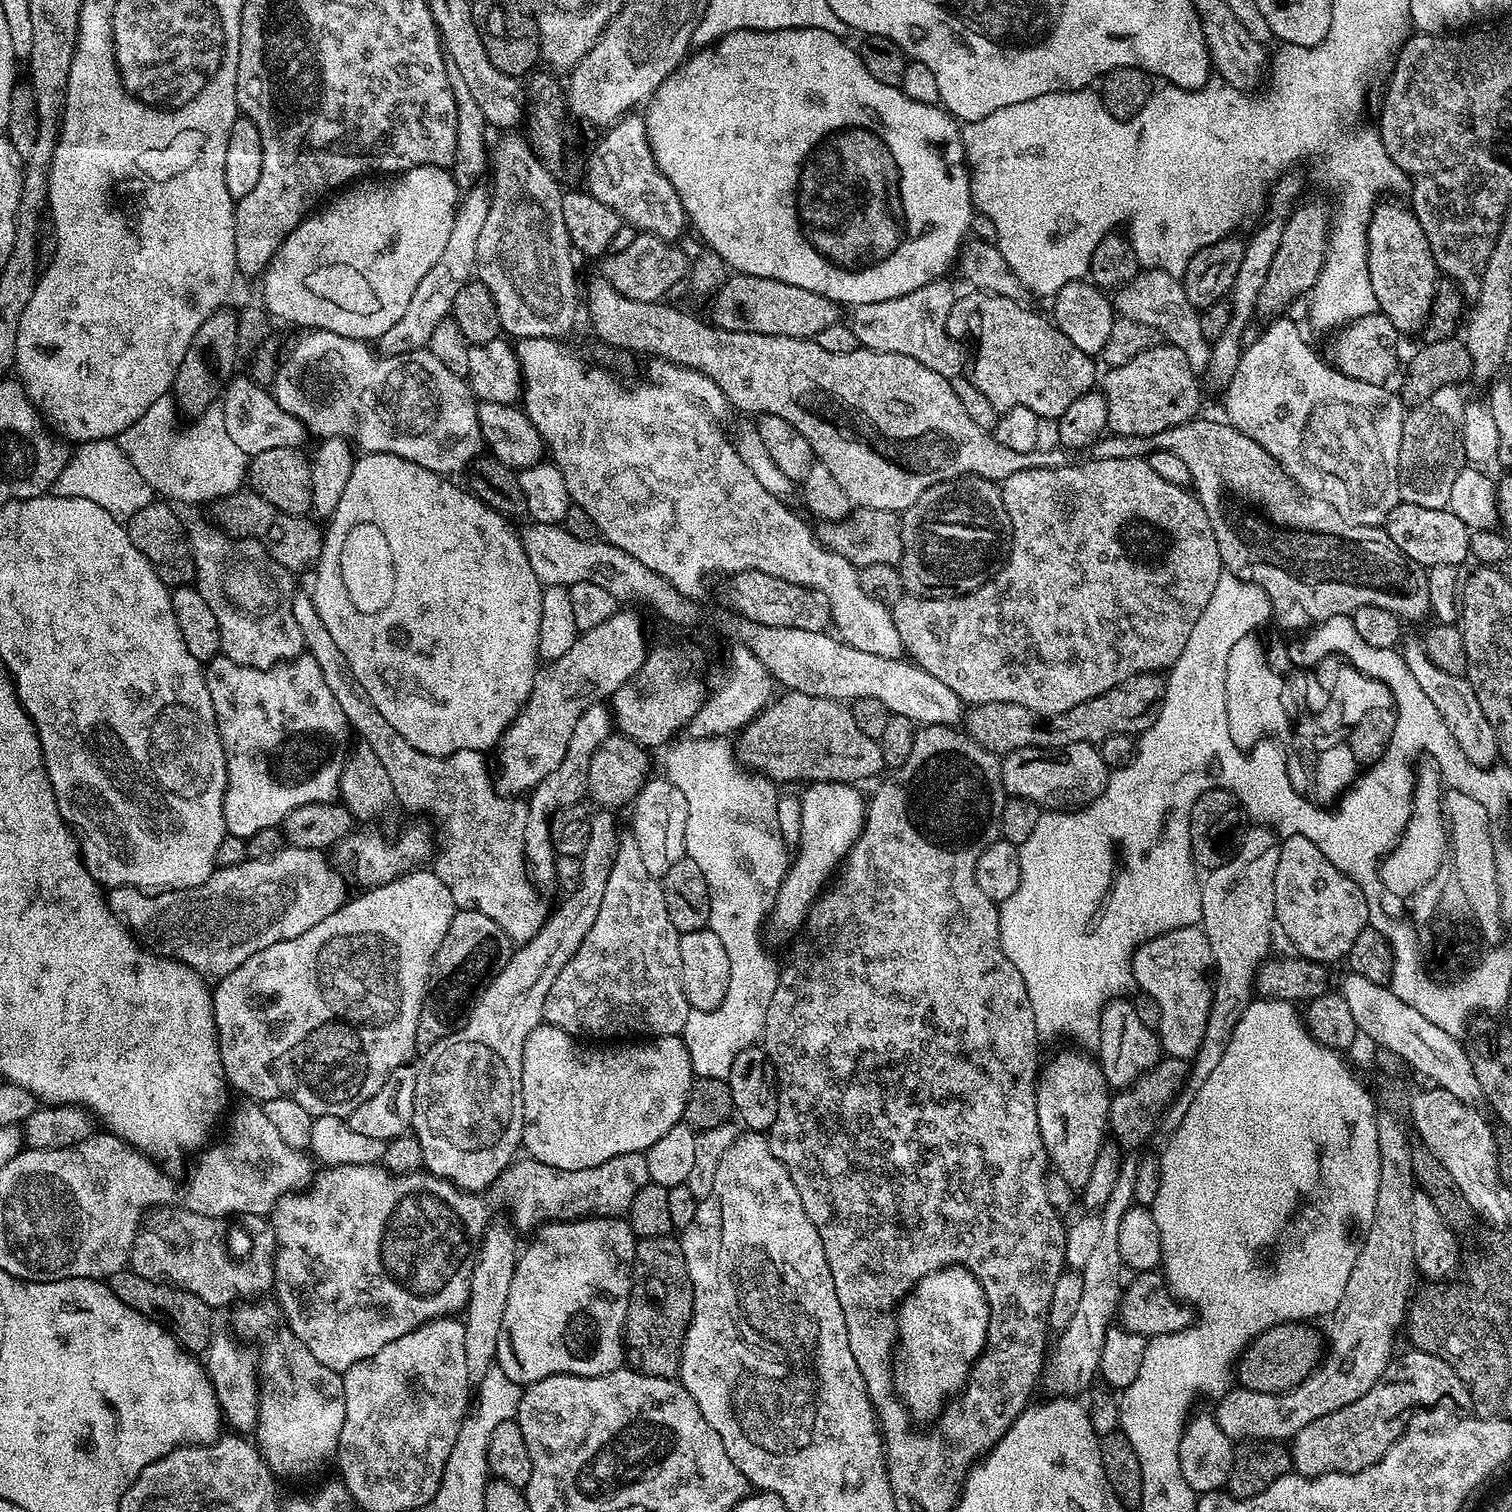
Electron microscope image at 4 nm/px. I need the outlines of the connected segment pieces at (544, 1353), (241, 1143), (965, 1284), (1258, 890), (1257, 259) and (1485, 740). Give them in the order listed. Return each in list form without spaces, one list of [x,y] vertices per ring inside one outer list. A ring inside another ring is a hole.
[[[594,1216],[585,1218],[583,1220],[557,1220],[547,1224],[541,1224],[535,1229],[534,1235],[536,1240],[532,1240],[528,1244],[528,1249],[519,1253],[516,1261],[516,1269],[514,1270],[514,1278],[510,1282],[510,1298],[506,1298],[506,1314],[502,1314],[502,1330],[498,1334],[498,1350],[496,1351],[495,1363],[506,1374],[506,1378],[510,1378],[515,1384],[527,1386],[538,1382],[547,1376],[605,1376],[614,1370],[618,1370],[625,1363],[626,1349],[624,1346],[624,1333],[622,1331],[624,1326],[624,1319],[628,1313],[628,1300],[632,1296],[632,1263],[636,1260],[636,1241],[638,1239],[635,1232],[632,1230],[631,1224],[624,1218],[613,1218],[610,1216]]]
[[[240,1103],[244,1104],[231,1109],[232,1121],[224,1141],[205,1147],[195,1157],[186,1200],[186,1207],[191,1212],[202,1212],[213,1218],[229,1218],[235,1212],[267,1217],[283,1196],[307,1188],[314,1179],[313,1157],[299,1148],[286,1146],[259,1103]]]
[[[952,1264],[918,1281],[900,1301],[895,1317],[898,1356],[904,1359],[894,1380],[896,1390],[919,1419],[921,1416],[927,1422],[935,1421],[945,1401],[955,1397],[967,1383],[968,1371],[988,1337],[992,1311],[971,1270]]]
[[[1252,826],[1248,833],[1240,840],[1240,845],[1235,845],[1234,851],[1228,856],[1226,860],[1216,868],[1211,869],[1207,873],[1208,877],[1203,877],[1202,883],[1200,885],[1200,893],[1202,894],[1202,914],[1200,915],[1200,924],[1204,929],[1204,936],[1210,942],[1210,950],[1212,951],[1212,963],[1211,967],[1216,968],[1216,988],[1211,989],[1210,992],[1210,1007],[1208,1010],[1208,1025],[1204,1031],[1204,1037],[1200,1043],[1200,1048],[1196,1051],[1196,1055],[1190,1064],[1190,1072],[1197,1081],[1201,1081],[1207,1078],[1210,1073],[1214,1070],[1214,1066],[1218,1066],[1218,1062],[1222,1058],[1224,1053],[1224,1048],[1228,1044],[1228,1034],[1229,1031],[1240,1011],[1245,1004],[1249,1003],[1250,997],[1254,992],[1254,983],[1256,980],[1256,969],[1260,967],[1260,961],[1262,957],[1265,957],[1269,952],[1267,952],[1268,947],[1272,944],[1272,928],[1274,932],[1274,921],[1276,918],[1276,903],[1274,902],[1274,874],[1278,870],[1278,854],[1280,853],[1280,840],[1278,839],[1277,833],[1273,831],[1271,827],[1268,826]]]
[[[1296,174],[1285,175],[1279,181],[1279,184],[1281,183],[1280,189],[1272,197],[1270,197],[1271,195],[1267,197],[1267,200],[1269,199],[1268,221],[1252,237],[1247,237],[1244,245],[1244,253],[1242,254],[1242,263],[1238,274],[1234,278],[1234,286],[1230,293],[1231,312],[1228,315],[1229,321],[1226,324],[1226,328],[1222,330],[1222,334],[1219,334],[1218,338],[1211,341],[1210,344],[1212,357],[1208,359],[1208,368],[1211,371],[1231,374],[1237,364],[1240,363],[1243,331],[1253,323],[1252,315],[1257,315],[1262,282],[1266,278],[1266,274],[1270,274],[1270,262],[1274,262],[1274,254],[1278,254],[1278,246],[1282,243],[1284,222],[1291,216],[1292,209],[1297,207],[1298,201],[1301,199],[1299,196],[1300,191],[1304,188],[1304,180],[1300,176],[1292,175]]]
[[[1419,639],[1410,641],[1406,646],[1403,645],[1402,651],[1406,666],[1410,666],[1410,674],[1414,674],[1418,686],[1422,686],[1422,691],[1426,693],[1426,698],[1434,702],[1438,714],[1442,714],[1442,722],[1446,722],[1458,746],[1462,746],[1466,758],[1470,758],[1470,762],[1483,768],[1493,767],[1500,756],[1500,743],[1490,722],[1482,714],[1482,706],[1478,706],[1478,694],[1474,694],[1472,684],[1464,676],[1448,674],[1446,670],[1436,666],[1426,654]]]

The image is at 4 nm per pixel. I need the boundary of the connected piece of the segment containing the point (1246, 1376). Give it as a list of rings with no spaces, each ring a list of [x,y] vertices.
[[[1308,1322],[1276,1324],[1259,1332],[1244,1345],[1234,1361],[1234,1376],[1239,1387],[1259,1392],[1285,1392],[1303,1382],[1322,1359],[1322,1336]]]

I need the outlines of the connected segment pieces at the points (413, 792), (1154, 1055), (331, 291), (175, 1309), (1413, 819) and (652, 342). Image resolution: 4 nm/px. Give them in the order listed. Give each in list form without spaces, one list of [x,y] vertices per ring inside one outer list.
[[[293,595],[292,613],[304,635],[304,647],[322,669],[322,678],[326,678],[326,686],[330,686],[334,698],[338,698],[338,706],[342,706],[351,731],[357,732],[360,735],[357,737],[374,750],[386,774],[390,774],[396,800],[412,812],[429,812],[440,827],[434,871],[446,882],[457,909],[474,910],[486,914],[486,918],[494,918],[513,945],[519,946],[534,938],[550,912],[547,907],[544,909],[541,893],[529,879],[525,864],[523,831],[527,824],[527,803],[497,792],[483,752],[458,750],[449,756],[431,756],[414,750],[414,746],[378,714],[376,702],[362,690],[360,677],[350,670],[346,654],[338,650],[334,638],[330,638],[330,630],[326,630],[326,622],[318,618],[311,595]]]
[[[1112,998],[1100,1009],[1098,1047],[1100,1047],[1098,1063],[1109,1089],[1112,1090],[1127,1088],[1141,1073],[1152,1068],[1162,1058],[1157,1033],[1139,1020],[1132,1000],[1128,998]]]
[[[424,164],[421,168],[409,168],[407,172],[383,178],[357,179],[332,198],[321,212],[313,211],[305,216],[272,255],[262,273],[262,304],[270,317],[300,324],[296,326],[301,329],[325,328],[327,332],[337,332],[355,340],[376,342],[402,318],[418,282],[422,282],[426,270],[438,262],[450,238],[450,230],[454,230],[458,203],[456,177],[447,167]]]
[[[131,1270],[115,1272],[113,1276],[108,1277],[106,1282],[110,1286],[110,1290],[114,1290],[114,1294],[118,1294],[118,1298],[122,1298],[122,1302],[126,1302],[126,1306],[138,1310],[138,1314],[142,1314],[168,1329],[186,1351],[200,1354],[210,1344],[214,1335],[214,1327],[212,1328],[214,1309],[206,1302],[202,1302],[202,1298],[198,1298],[198,1294],[190,1294],[172,1284],[142,1278],[142,1274]]]
[[[1430,764],[1419,767],[1415,779],[1416,797],[1408,822],[1400,834],[1400,842],[1384,865],[1384,883],[1392,892],[1403,895],[1424,883],[1428,876],[1436,870],[1440,855],[1446,852],[1445,829],[1442,827],[1439,813],[1437,773]]]
[[[596,274],[596,277],[588,284],[588,316],[592,319],[592,324],[596,327],[598,335],[605,336],[612,344],[629,344],[630,347],[638,348],[642,352],[652,352],[648,354],[655,354],[661,360],[670,360],[674,364],[682,364],[686,368],[698,370],[702,374],[706,374],[720,387],[722,394],[727,398],[729,405],[733,409],[741,408],[744,412],[777,416],[778,419],[785,420],[787,424],[794,426],[798,430],[798,434],[802,434],[806,438],[806,442],[810,442],[812,451],[819,463],[825,464],[830,470],[830,474],[834,474],[834,478],[842,486],[842,490],[846,490],[849,501],[856,508],[890,510],[897,514],[903,514],[925,490],[930,486],[942,483],[943,480],[954,480],[965,476],[980,476],[983,480],[1003,482],[1006,478],[1010,478],[1010,474],[1016,474],[1018,470],[1064,468],[1070,462],[1069,449],[1063,446],[1055,446],[1056,448],[1041,447],[1035,452],[1015,452],[1009,448],[1003,448],[996,441],[995,435],[986,434],[984,430],[974,424],[970,414],[963,408],[961,393],[952,389],[953,381],[949,377],[938,374],[930,366],[926,366],[906,354],[875,352],[872,348],[861,348],[859,346],[850,353],[831,353],[816,344],[815,339],[812,338],[799,340],[789,336],[771,336],[770,334],[758,334],[757,332],[726,330],[712,322],[707,324],[706,321],[699,320],[698,317],[691,316],[688,312],[683,312],[682,308],[675,303],[638,302],[634,298],[626,298],[626,294],[616,290],[612,283],[602,274]]]

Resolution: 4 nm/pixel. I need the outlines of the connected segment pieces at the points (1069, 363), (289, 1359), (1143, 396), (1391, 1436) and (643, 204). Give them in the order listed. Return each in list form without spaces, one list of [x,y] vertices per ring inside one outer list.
[[[979,290],[969,291],[969,296],[961,295],[957,299],[956,303],[952,305],[952,316],[958,318],[958,316],[964,316],[964,324],[968,327],[968,332],[970,335],[976,339],[976,357],[971,357],[970,368],[972,364],[972,384],[971,387],[975,389],[981,397],[984,397],[992,403],[993,407],[997,410],[1003,410],[1006,408],[1013,408],[1014,406],[1026,406],[1030,410],[1034,410],[1034,414],[1043,418],[1045,421],[1052,420],[1051,422],[1059,421],[1062,414],[1066,414],[1066,409],[1070,407],[1070,402],[1077,400],[1084,392],[1089,391],[1093,387],[1092,384],[1097,383],[1098,372],[1096,376],[1096,368],[1092,363],[1094,363],[1093,357],[1088,356],[1082,350],[1078,350],[1078,346],[1074,346],[1074,342],[1070,342],[1070,338],[1066,338],[1066,334],[1062,334],[1056,329],[1055,323],[1051,319],[1039,316],[1036,312],[1027,312],[1023,308],[1023,303],[1011,300],[1010,298],[1002,298],[1001,296],[992,296],[988,292],[981,292]]]
[[[256,1302],[239,1305],[236,1324],[246,1335],[256,1336],[260,1343],[254,1443],[273,1476],[300,1480],[303,1476],[314,1475],[336,1455],[342,1418],[346,1418],[344,1378],[341,1373],[330,1370],[330,1366],[322,1366],[322,1362],[298,1342],[287,1324],[282,1322],[282,1313],[275,1303],[252,1303]]]
[[[1159,342],[1153,348],[1145,347],[1134,356],[1129,356],[1117,368],[1112,368],[1108,373],[1103,373],[1102,391],[1108,407],[1108,428],[1116,431],[1120,436],[1153,436],[1175,424],[1185,424],[1188,420],[1197,419],[1200,408],[1200,388],[1196,385],[1197,373],[1192,371],[1190,362],[1182,350],[1172,344]]]
[[[1419,1350],[1409,1351],[1409,1356],[1399,1364],[1393,1362],[1384,1371],[1384,1379],[1379,1380],[1358,1402],[1350,1402],[1338,1410],[1334,1410],[1302,1426],[1296,1436],[1290,1440],[1290,1464],[1301,1476],[1320,1476],[1323,1472],[1357,1472],[1377,1464],[1382,1455],[1382,1446],[1393,1444],[1401,1434],[1401,1425],[1396,1425],[1396,1419],[1403,1412],[1411,1413],[1413,1410],[1424,1410],[1429,1406],[1436,1406],[1443,1396],[1449,1396],[1452,1400],[1469,1399],[1468,1387],[1458,1378],[1458,1374],[1446,1361],[1429,1352]]]
[[[625,114],[607,129],[596,144],[588,160],[587,191],[600,202],[606,202],[619,213],[621,221],[630,223],[644,234],[661,236],[676,242],[689,223],[684,203],[674,190],[667,174],[659,167],[652,144],[648,140],[648,126],[643,115]]]

